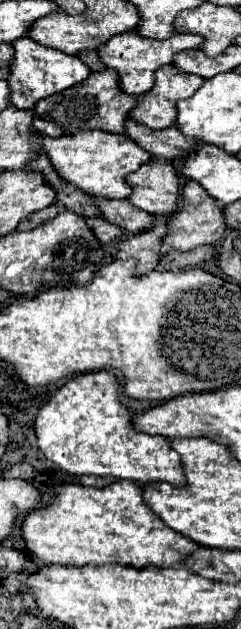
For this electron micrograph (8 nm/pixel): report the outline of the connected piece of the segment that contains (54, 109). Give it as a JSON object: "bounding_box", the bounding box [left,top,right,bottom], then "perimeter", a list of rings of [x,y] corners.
{"bounding_box":[31,68,137,136],"perimeter":[[[107,68],[89,74],[89,78],[77,86],[41,98],[33,108],[35,116],[31,126],[35,126],[35,130],[43,136],[63,136],[63,134],[75,134],[81,130],[95,130],[95,128],[111,134],[121,134],[123,124],[129,118],[129,110],[135,106],[135,102],[137,102],[135,96],[129,96],[119,88],[117,72]]]}

